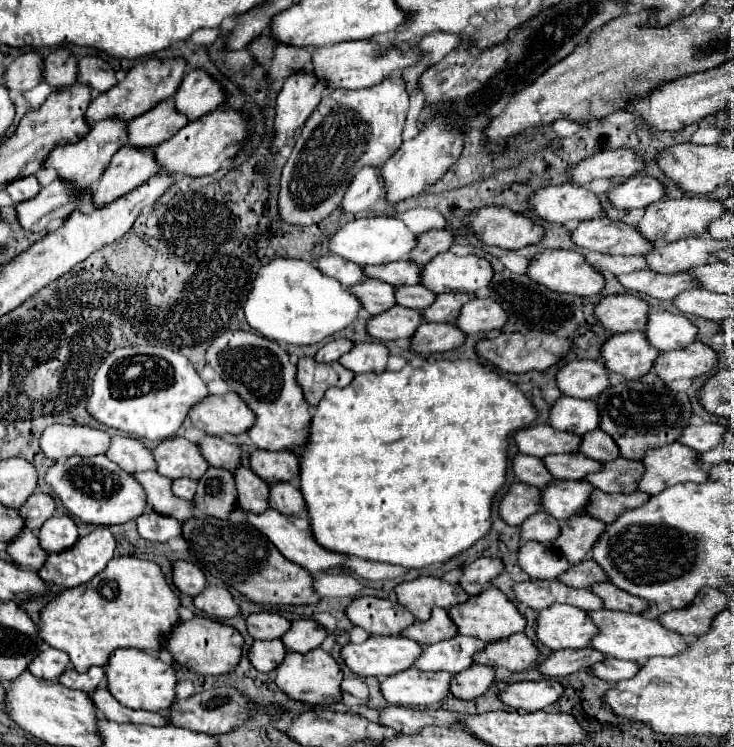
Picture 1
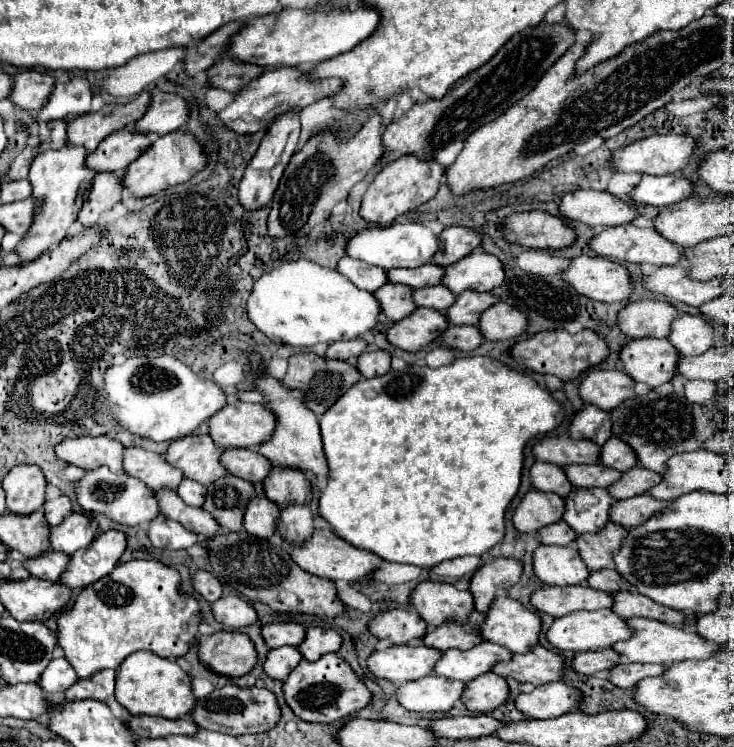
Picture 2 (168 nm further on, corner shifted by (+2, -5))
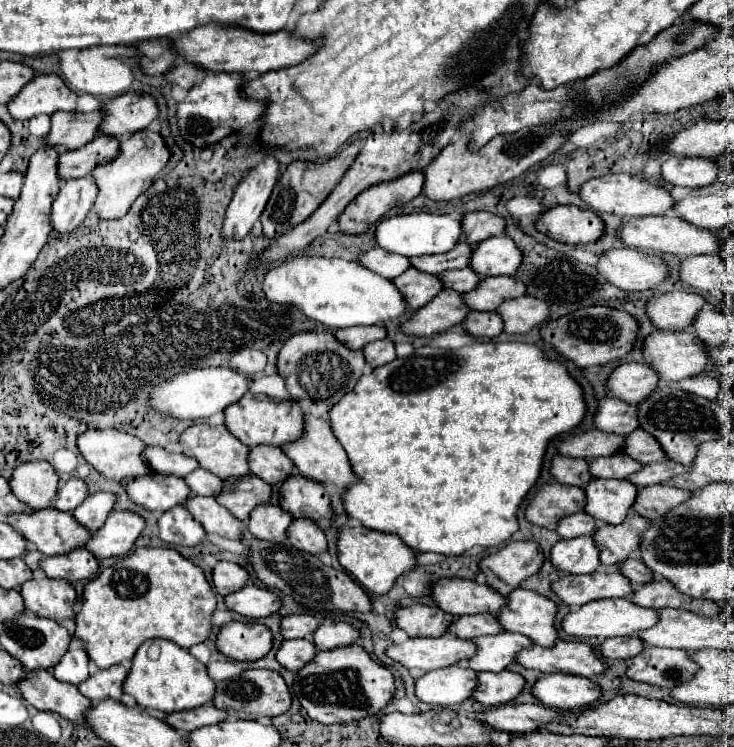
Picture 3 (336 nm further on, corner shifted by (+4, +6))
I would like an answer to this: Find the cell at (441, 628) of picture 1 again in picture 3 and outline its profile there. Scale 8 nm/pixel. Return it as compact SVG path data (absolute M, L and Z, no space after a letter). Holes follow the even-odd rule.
M481 613L481 615L463 615L459 621L453 621L453 625L449 627L451 633L455 633L457 637L463 635L497 635L503 633L505 629L501 627L499 619L491 613Z

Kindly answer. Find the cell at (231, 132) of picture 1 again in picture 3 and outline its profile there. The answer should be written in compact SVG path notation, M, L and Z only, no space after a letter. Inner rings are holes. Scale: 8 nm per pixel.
M143 129L143 131L133 133L127 139L121 139L119 153L115 155L115 159L111 159L109 163L97 165L97 169L91 173L97 183L97 189L99 189L95 205L93 205L93 211L97 213L97 217L101 217L101 219L123 217L129 211L129 207L133 205L135 197L145 193L149 189L149 185L153 183L153 177L169 163L169 157L171 157L171 153L165 147L161 135L151 129Z

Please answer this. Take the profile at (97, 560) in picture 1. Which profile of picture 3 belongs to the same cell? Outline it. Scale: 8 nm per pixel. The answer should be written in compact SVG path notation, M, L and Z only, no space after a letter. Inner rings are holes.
M111 511L105 525L85 545L97 559L125 555L145 529L145 519L135 511Z

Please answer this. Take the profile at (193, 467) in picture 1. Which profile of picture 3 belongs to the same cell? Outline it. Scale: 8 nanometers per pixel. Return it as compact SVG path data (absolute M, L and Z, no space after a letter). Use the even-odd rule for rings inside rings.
M207 423L191 425L181 435L179 443L185 455L197 459L203 469L219 475L221 479L249 475L249 449L225 427L213 427Z

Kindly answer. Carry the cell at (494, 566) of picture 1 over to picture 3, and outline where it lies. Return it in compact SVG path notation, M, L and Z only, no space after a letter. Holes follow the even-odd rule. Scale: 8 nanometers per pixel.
M513 541L481 561L487 583L499 593L509 595L521 581L535 575L543 565L543 551L535 541Z

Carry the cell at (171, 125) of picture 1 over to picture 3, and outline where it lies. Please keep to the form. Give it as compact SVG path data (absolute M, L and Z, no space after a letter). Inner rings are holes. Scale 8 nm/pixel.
M99 135L97 139L89 141L89 145L83 145L81 149L61 153L57 161L59 167L57 173L61 173L63 181L87 177L99 163L113 159L117 155L117 149L119 149L119 141L115 137Z

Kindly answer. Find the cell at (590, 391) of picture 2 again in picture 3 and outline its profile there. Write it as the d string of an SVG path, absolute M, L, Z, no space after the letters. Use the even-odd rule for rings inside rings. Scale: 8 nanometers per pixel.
M623 363L607 379L609 395L627 403L641 403L659 387L657 373L647 363Z

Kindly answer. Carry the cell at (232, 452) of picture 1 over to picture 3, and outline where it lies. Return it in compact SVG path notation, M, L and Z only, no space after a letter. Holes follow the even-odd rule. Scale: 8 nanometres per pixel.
M257 445L249 453L251 473L269 485L281 485L293 473L293 461L281 451L281 447Z

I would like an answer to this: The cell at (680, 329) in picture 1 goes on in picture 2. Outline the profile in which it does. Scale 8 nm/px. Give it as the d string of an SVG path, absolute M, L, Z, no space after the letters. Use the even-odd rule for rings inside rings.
M681 314L673 320L669 342L681 356L697 356L715 346L713 328L701 316Z

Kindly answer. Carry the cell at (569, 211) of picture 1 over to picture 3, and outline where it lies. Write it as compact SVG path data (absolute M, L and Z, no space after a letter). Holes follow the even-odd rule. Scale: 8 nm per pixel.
M603 175L597 179L591 179L581 185L579 191L581 199L597 213L615 213L619 217L645 217L645 215L663 215L669 209L673 209L675 201L671 193L659 185L653 185L645 179L639 179L635 175Z

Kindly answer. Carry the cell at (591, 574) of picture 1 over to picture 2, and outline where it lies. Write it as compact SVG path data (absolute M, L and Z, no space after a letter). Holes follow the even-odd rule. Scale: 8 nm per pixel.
M613 568L591 572L589 578L585 580L585 584L595 588L595 590L601 590L601 592L617 592L617 590L629 590L631 588L629 582L623 580L619 576L619 572L613 570Z

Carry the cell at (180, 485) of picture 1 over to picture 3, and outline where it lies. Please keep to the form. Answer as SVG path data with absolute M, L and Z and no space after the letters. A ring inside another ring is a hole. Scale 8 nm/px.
M201 467L195 469L193 473L189 473L185 477L185 481L195 495L213 495L213 497L217 497L217 493L221 493L221 485L223 485L221 477L209 473L207 469L201 469Z

